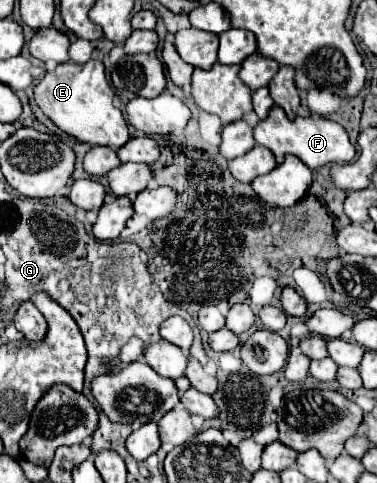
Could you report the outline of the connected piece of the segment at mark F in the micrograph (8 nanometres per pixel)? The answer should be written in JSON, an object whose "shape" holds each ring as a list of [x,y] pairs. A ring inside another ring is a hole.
{"shape":[[[273,106],[273,110],[267,114],[267,118],[259,120],[259,124],[253,128],[253,134],[255,134],[255,142],[259,146],[269,148],[275,154],[275,160],[279,164],[283,162],[285,154],[295,154],[311,170],[321,168],[323,164],[329,164],[329,162],[343,164],[343,162],[351,162],[355,158],[355,148],[349,142],[349,136],[343,130],[343,126],[339,126],[333,120],[321,118],[321,116],[309,116],[309,118],[297,116],[295,120],[289,120],[285,116],[283,108],[279,108],[279,106]]]}

